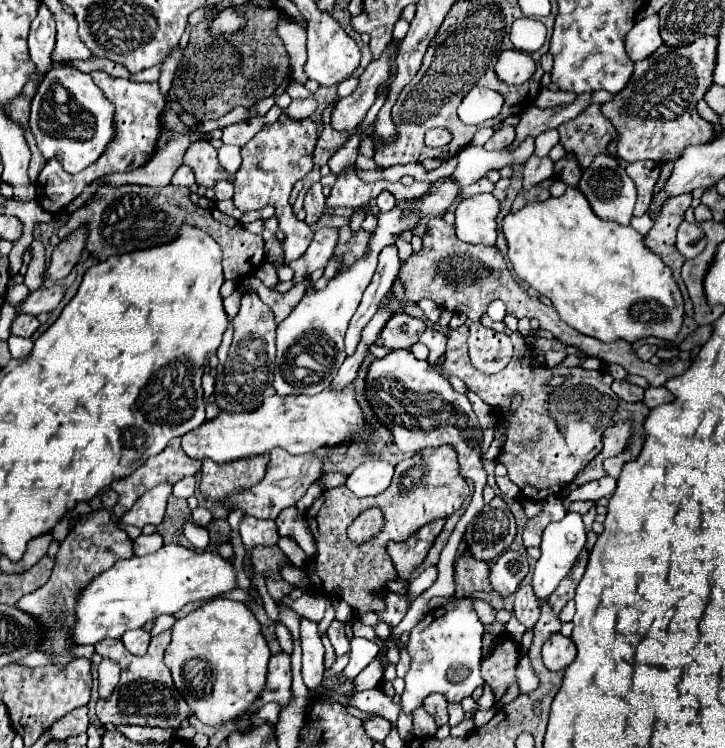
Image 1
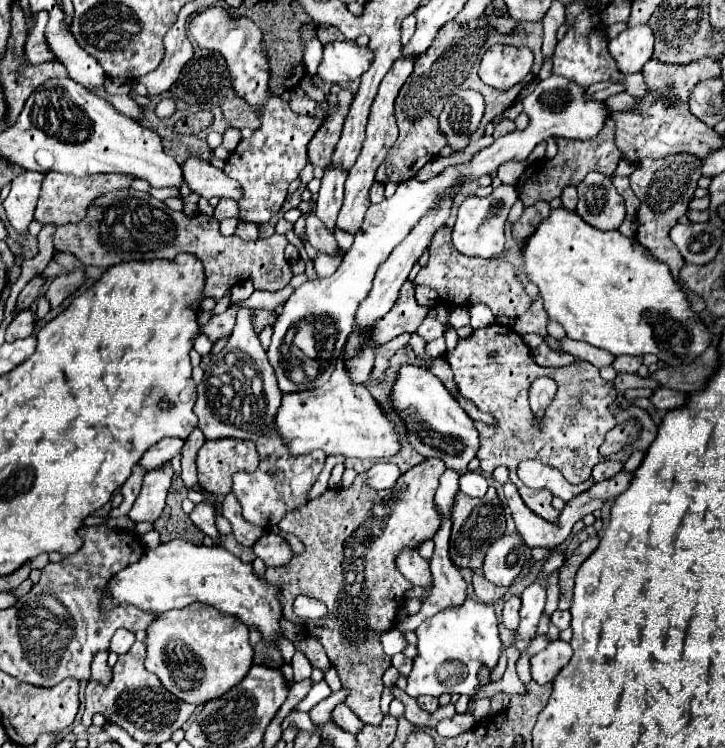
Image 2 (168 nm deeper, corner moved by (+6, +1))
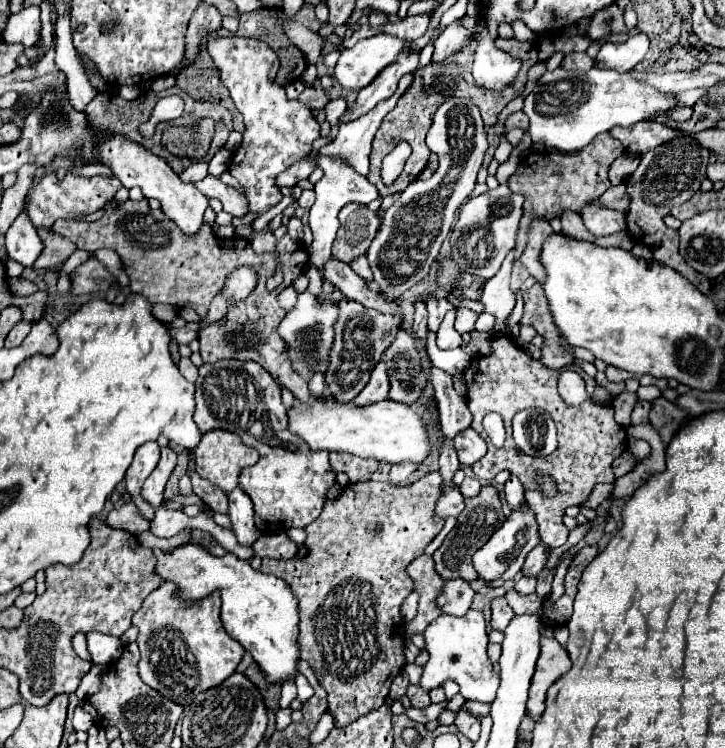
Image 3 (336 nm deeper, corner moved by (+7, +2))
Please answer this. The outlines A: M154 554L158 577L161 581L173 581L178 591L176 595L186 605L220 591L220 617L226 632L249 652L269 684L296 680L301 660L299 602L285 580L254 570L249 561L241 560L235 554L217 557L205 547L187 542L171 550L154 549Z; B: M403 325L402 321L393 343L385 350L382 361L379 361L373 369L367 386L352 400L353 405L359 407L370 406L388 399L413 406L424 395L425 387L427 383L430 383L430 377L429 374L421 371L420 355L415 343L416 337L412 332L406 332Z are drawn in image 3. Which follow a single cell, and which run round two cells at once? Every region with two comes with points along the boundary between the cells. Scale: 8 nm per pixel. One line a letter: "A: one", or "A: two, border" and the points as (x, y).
A: one
B: two, border (381, 361), (385, 365), (389, 385), (387, 398)

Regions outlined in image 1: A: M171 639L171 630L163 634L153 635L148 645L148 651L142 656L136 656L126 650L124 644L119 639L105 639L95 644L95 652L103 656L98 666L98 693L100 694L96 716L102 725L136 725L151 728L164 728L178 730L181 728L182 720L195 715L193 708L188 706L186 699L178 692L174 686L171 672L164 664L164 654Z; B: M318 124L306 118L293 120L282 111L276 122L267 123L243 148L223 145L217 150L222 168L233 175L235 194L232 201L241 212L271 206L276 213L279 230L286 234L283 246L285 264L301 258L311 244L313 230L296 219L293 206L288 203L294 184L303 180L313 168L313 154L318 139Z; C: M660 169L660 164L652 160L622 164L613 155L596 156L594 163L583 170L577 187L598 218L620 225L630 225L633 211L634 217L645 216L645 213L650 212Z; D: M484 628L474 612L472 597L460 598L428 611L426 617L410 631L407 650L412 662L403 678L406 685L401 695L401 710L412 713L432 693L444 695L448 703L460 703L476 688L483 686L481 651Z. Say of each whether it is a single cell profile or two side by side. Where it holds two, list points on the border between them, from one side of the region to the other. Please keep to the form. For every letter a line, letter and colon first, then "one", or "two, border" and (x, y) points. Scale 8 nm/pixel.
A: two, border (103, 658), (112, 659), (119, 666), (120, 676), (110, 694), (100, 699)
B: two, border (241, 148), (240, 164), (235, 176)
C: two, border (624, 164), (625, 173), (632, 181), (636, 191), (633, 210)
D: one

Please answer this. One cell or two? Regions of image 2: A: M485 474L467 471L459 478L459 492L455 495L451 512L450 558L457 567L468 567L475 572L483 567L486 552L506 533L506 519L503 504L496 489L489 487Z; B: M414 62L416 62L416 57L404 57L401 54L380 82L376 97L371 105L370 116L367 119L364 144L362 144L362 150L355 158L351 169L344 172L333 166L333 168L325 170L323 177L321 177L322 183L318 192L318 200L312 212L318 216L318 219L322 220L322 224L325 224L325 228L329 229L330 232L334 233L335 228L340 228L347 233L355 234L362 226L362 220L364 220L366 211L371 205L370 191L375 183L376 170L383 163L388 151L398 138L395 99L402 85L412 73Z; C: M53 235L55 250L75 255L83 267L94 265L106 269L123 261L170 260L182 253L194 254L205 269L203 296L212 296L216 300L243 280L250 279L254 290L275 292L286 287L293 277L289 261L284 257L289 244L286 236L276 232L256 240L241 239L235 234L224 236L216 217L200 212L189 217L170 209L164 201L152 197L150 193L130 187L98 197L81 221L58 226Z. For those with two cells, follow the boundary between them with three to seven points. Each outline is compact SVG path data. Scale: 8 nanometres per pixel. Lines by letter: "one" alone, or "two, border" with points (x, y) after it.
A: two, border (489, 487), (481, 497), (472, 497), (459, 491)
B: two, border (347, 172), (344, 181), (342, 204), (335, 220), (336, 227)
C: one

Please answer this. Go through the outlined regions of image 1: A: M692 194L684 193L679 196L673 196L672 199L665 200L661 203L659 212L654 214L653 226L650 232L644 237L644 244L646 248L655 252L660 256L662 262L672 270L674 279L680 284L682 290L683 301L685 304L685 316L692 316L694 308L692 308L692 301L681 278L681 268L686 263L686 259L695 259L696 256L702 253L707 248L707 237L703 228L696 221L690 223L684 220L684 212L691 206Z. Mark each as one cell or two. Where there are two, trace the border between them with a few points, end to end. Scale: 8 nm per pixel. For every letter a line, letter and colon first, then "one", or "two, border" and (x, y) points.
A: two, border (683, 219), (677, 228), (674, 244), (687, 258)

